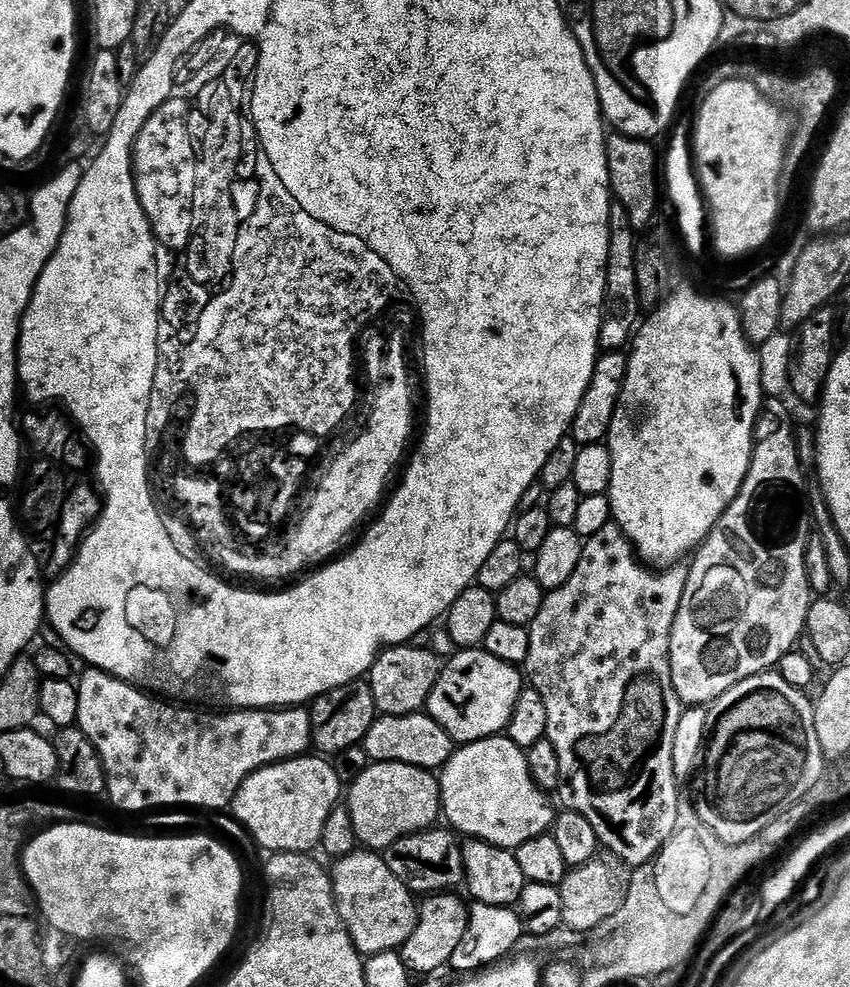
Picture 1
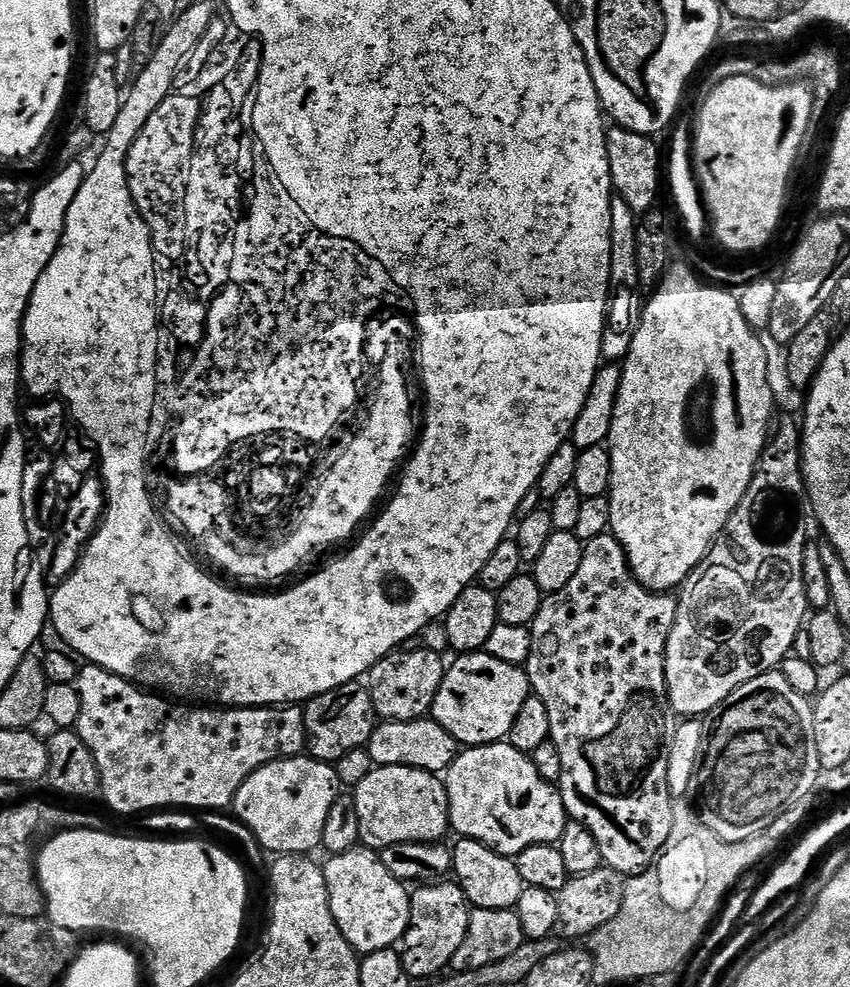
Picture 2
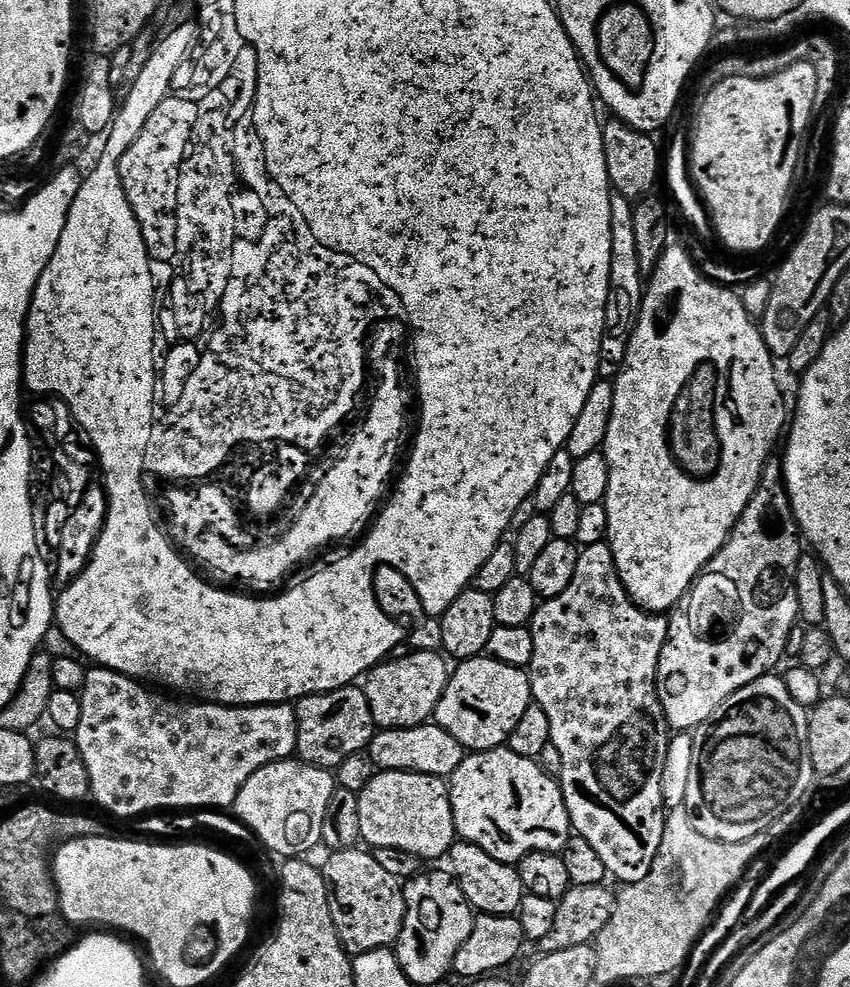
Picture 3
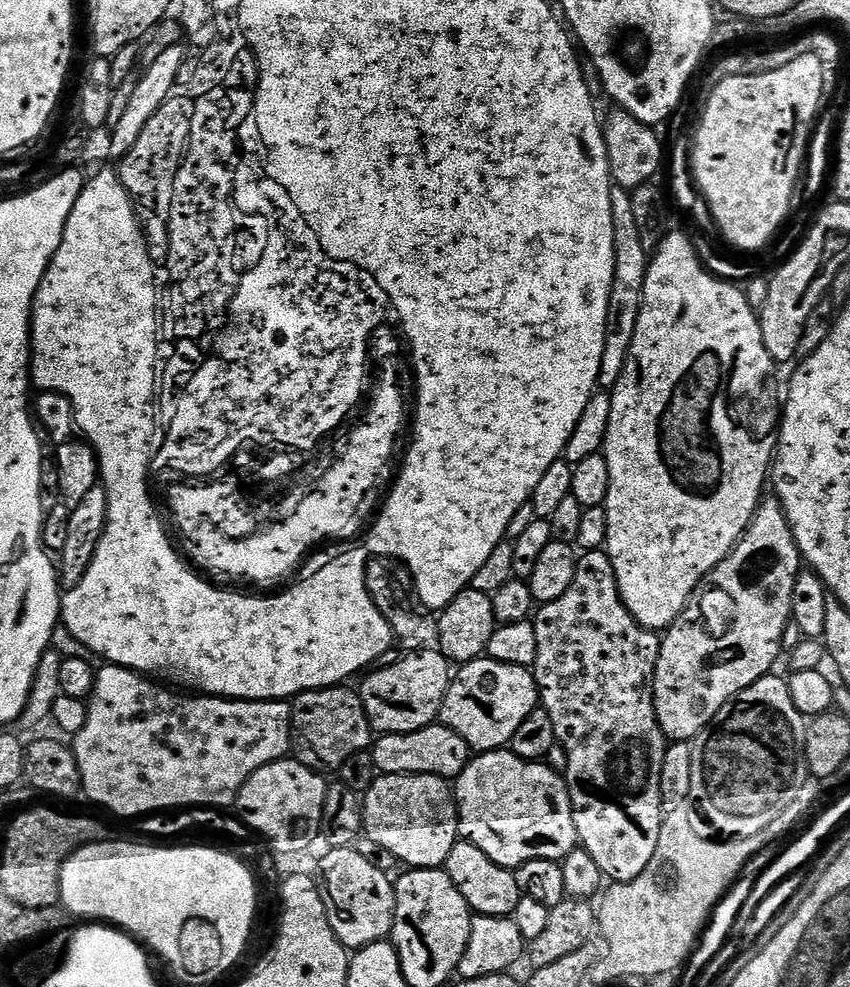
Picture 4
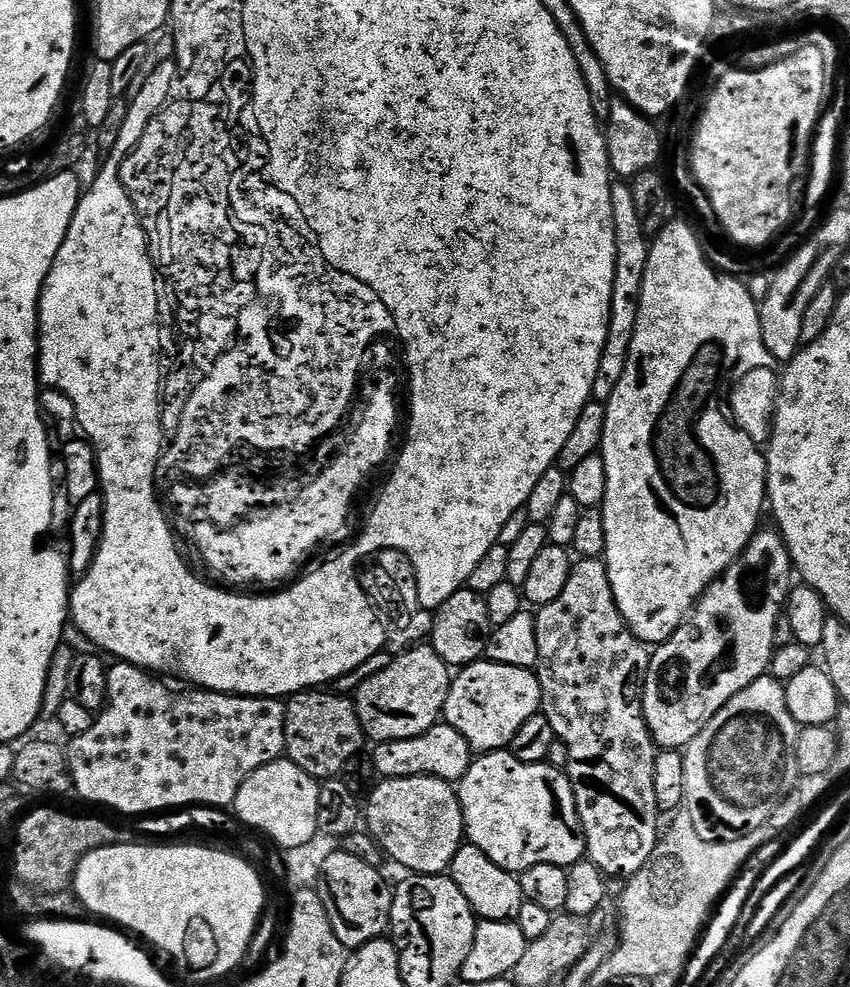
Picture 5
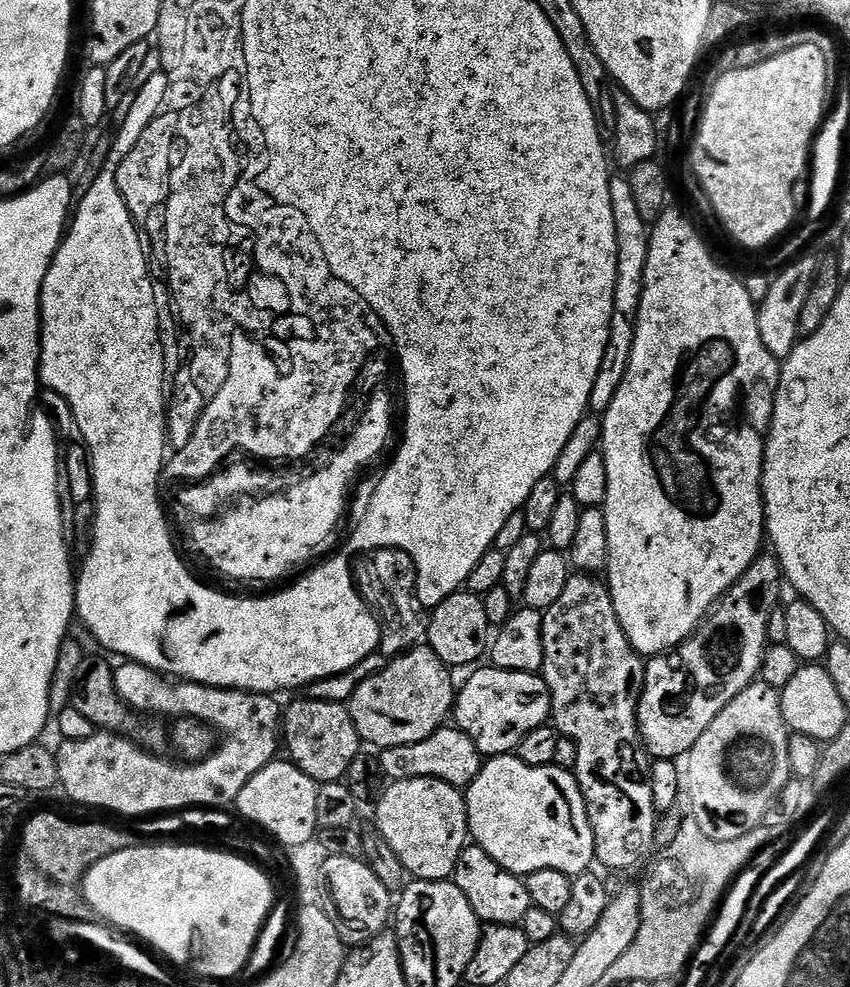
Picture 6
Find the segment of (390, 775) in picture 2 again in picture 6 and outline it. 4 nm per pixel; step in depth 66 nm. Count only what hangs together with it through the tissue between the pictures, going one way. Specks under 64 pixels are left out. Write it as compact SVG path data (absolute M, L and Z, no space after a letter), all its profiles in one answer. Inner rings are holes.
M418 778L389 783L375 801L376 828L394 850L405 873L418 880L447 880L455 873L462 850L469 843L468 801L461 789L441 780Z

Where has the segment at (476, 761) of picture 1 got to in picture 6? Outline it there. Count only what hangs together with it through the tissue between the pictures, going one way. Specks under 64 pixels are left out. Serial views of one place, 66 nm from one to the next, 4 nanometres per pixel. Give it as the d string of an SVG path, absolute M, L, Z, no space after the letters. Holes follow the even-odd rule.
M514 754L494 756L483 761L478 778L466 789L468 830L494 862L514 875L526 878L538 870L558 870L573 878L589 871L596 860L596 839L586 814L586 802L575 775L567 768L531 768Z

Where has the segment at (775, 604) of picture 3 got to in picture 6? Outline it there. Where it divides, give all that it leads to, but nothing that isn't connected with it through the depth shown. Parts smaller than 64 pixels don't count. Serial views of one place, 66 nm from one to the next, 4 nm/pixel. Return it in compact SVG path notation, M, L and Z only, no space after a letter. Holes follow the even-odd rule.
M772 554L757 556L742 578L734 582L730 591L718 601L688 639L671 652L651 657L645 663L644 688L636 705L636 727L640 729L640 738L649 757L679 761L687 756L694 742L702 738L706 726L710 726L722 709L759 677L764 651L769 645L768 622L779 605L776 603L780 600L780 584L782 588L780 561Z

